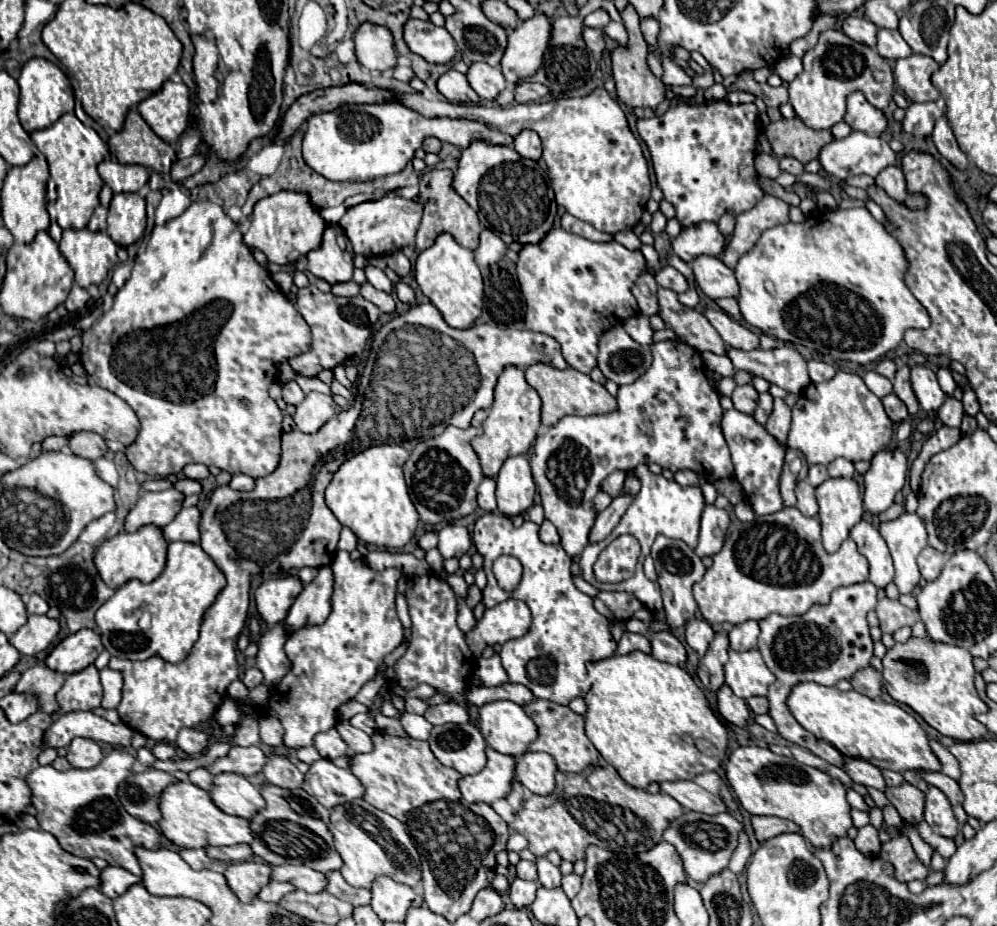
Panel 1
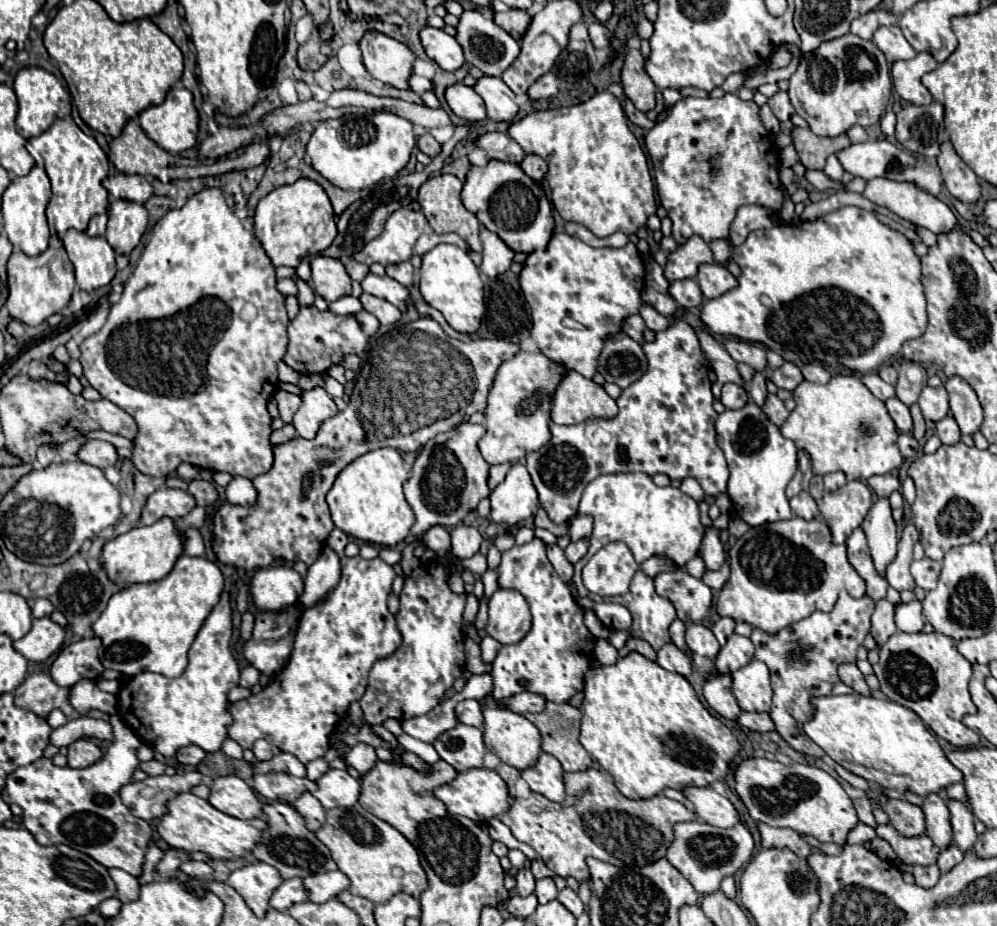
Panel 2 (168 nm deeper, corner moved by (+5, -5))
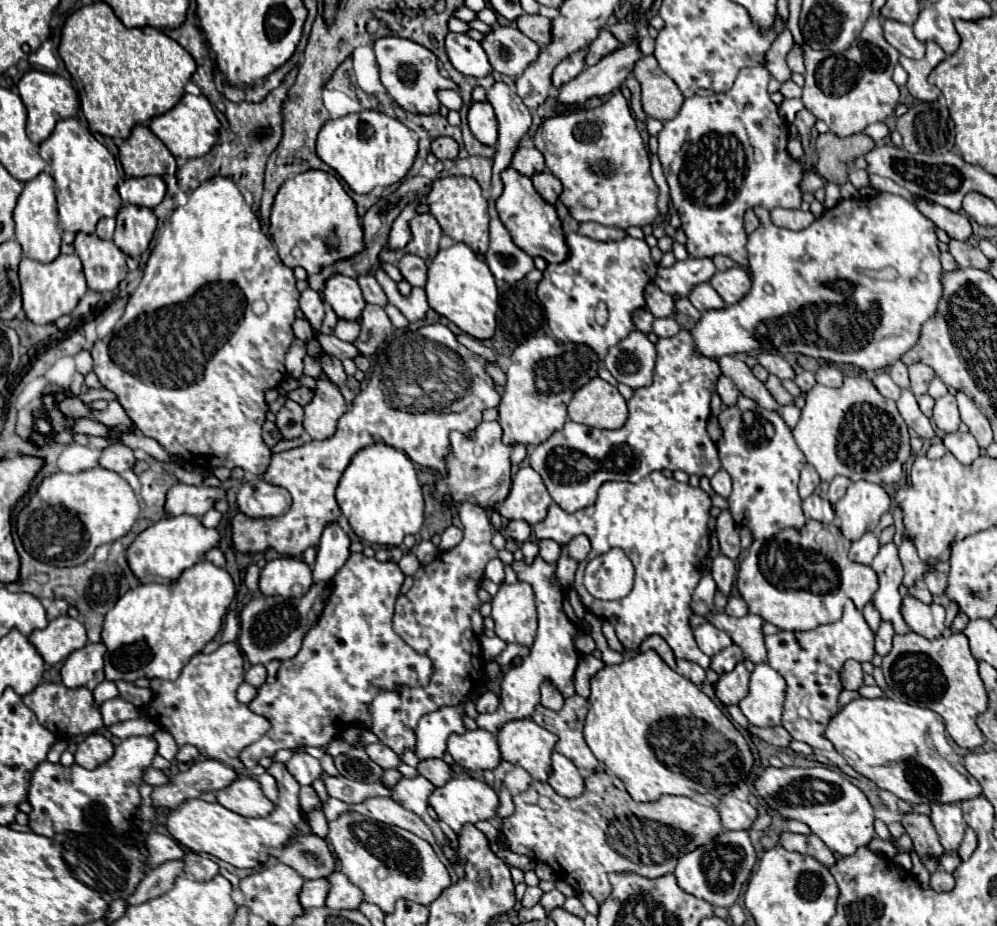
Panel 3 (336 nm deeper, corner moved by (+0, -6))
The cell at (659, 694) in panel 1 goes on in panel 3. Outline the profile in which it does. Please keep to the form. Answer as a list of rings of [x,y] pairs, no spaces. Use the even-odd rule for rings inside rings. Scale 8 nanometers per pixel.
[[[653,650],[641,652],[617,666],[605,666],[591,678],[589,714],[585,720],[585,742],[627,788],[635,802],[655,802],[663,794],[673,796],[723,796],[743,782],[753,766],[745,736],[689,678],[671,670]]]

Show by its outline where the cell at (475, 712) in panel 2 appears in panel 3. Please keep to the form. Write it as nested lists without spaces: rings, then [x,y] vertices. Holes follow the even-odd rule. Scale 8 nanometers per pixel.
[[[485,692],[485,694],[481,694],[481,696],[477,698],[475,708],[477,708],[479,714],[485,714],[485,712],[495,712],[497,704],[499,704],[499,698],[497,698],[493,692]]]

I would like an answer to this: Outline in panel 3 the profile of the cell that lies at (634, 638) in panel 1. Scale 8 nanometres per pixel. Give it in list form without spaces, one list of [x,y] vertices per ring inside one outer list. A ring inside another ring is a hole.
[[[649,636],[649,638],[645,638],[643,644],[639,646],[639,652],[645,652],[645,650],[655,650],[655,652],[663,658],[663,662],[665,662],[667,666],[675,668],[675,656],[673,656],[671,648],[667,646],[667,642],[665,642],[663,638],[659,638],[659,636]]]

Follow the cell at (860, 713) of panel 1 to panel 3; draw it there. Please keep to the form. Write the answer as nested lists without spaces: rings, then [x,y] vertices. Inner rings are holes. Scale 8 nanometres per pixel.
[[[855,698],[829,720],[823,736],[853,770],[905,802],[961,802],[981,794],[981,786],[955,770],[937,750],[935,740],[947,740],[945,726],[943,718],[929,708],[891,698]]]

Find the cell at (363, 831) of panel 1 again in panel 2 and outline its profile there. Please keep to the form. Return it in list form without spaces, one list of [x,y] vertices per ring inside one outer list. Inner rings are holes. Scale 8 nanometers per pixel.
[[[362,805],[330,809],[326,813],[326,825],[316,833],[316,837],[330,849],[338,869],[348,875],[352,895],[366,897],[374,903],[386,903],[394,893],[420,897],[426,889],[426,873],[414,845],[410,845],[398,829],[378,819]]]

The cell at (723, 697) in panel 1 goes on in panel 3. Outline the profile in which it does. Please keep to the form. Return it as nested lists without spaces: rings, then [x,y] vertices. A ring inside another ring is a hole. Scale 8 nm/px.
[[[745,660],[739,666],[735,666],[735,670],[719,676],[715,684],[715,694],[725,706],[735,706],[745,698],[751,670],[753,670],[753,664]]]

